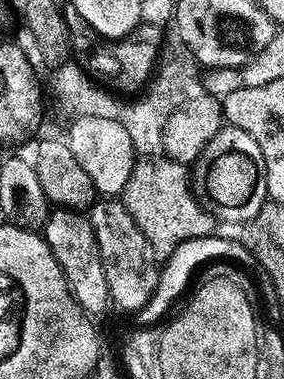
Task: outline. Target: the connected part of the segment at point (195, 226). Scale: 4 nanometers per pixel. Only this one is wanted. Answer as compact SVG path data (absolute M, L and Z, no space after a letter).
M163 155L145 156L135 162L122 192L122 200L126 211L142 231L144 242L148 245L153 258L168 258L179 244L186 243L187 240L213 236L215 229L212 228L218 225L217 218L196 199L190 180L189 166L179 161L171 161Z

